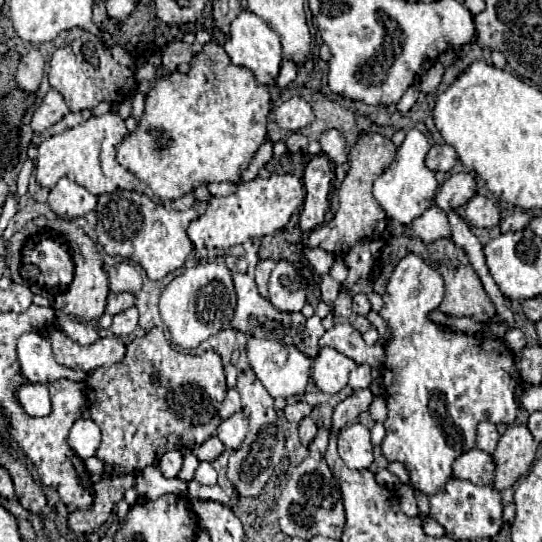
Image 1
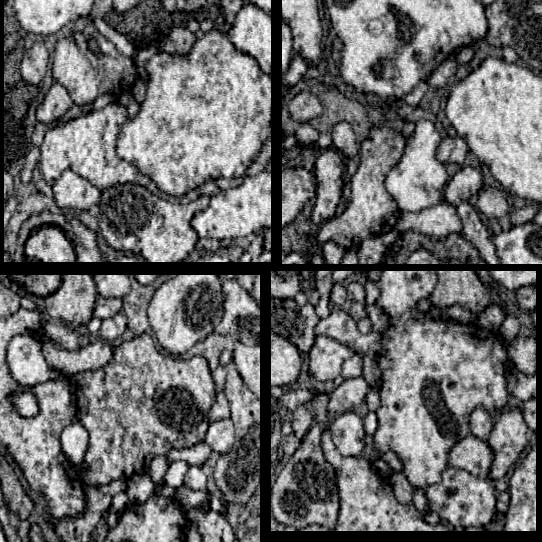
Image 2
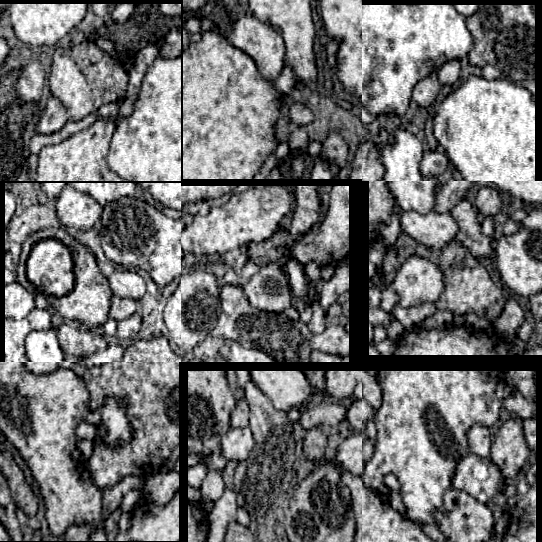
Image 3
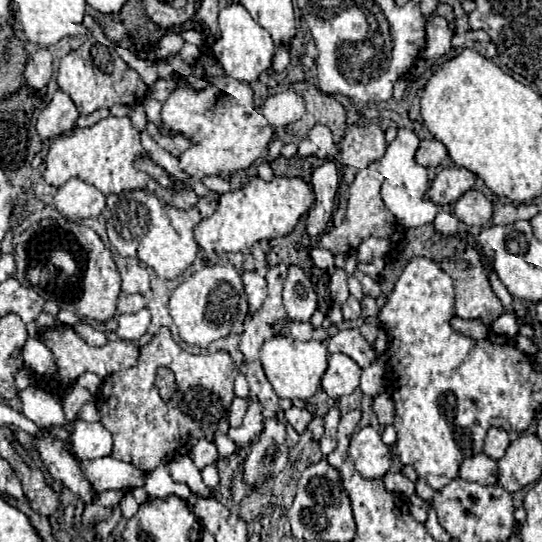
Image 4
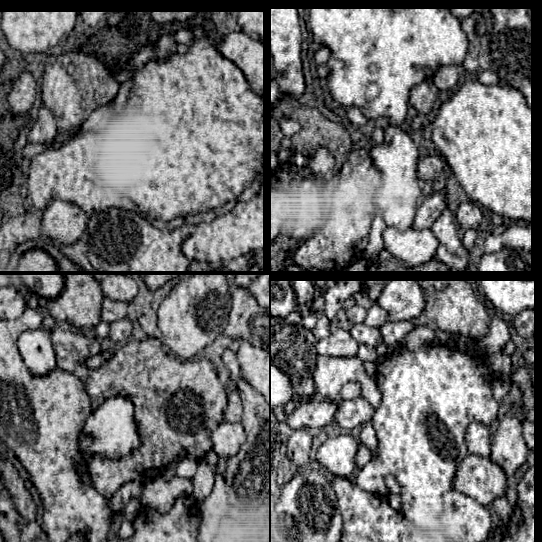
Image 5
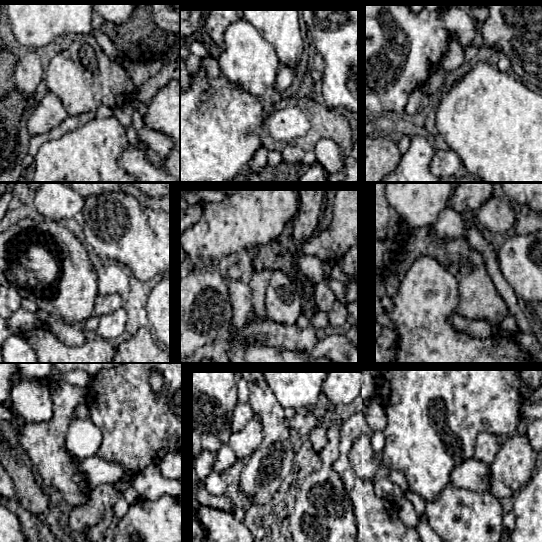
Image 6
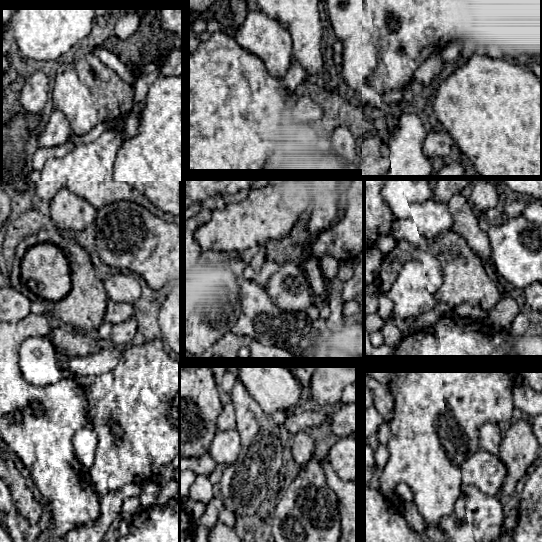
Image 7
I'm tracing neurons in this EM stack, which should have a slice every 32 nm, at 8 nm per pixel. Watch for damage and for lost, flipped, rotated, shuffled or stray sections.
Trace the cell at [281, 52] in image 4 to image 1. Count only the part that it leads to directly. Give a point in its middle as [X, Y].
[289, 71]

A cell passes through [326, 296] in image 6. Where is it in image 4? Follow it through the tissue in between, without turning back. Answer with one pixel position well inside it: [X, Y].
[340, 292]

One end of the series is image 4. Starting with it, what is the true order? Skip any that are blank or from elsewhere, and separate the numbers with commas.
4, 6, 1, 2, 7, 3, 5

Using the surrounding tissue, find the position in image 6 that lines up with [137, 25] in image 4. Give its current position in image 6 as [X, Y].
[145, 34]

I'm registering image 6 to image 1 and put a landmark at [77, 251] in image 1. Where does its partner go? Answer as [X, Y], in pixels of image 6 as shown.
[64, 254]

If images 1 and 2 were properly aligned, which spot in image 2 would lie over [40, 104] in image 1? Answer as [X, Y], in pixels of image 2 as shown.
[44, 95]

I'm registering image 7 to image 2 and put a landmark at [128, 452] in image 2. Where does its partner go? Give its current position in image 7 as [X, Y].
[138, 456]

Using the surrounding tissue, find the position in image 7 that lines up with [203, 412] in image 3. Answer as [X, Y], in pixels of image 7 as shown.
[190, 416]

